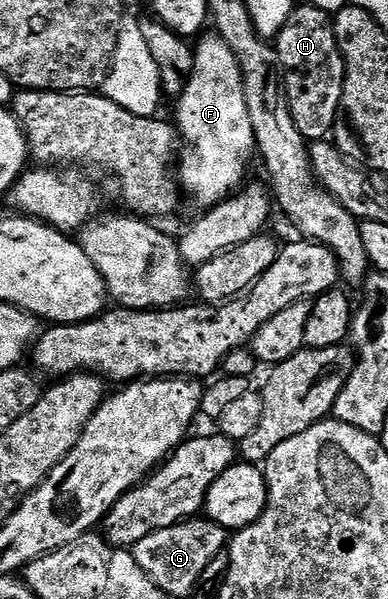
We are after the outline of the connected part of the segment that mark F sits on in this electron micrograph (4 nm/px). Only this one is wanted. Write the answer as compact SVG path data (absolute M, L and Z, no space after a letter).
M201 35L200 45L195 45L194 66L184 93L175 101L174 119L179 139L188 143L184 161L178 164L178 184L187 195L188 192L192 195L200 210L213 208L237 191L248 168L247 160L254 156L256 148L250 110L246 110L244 73L240 71L238 58L219 35L208 35Z

